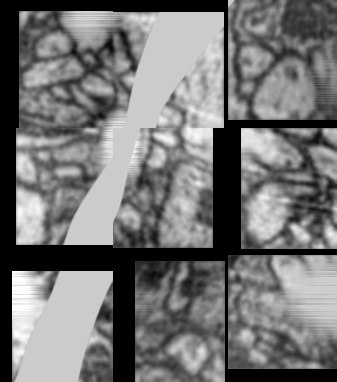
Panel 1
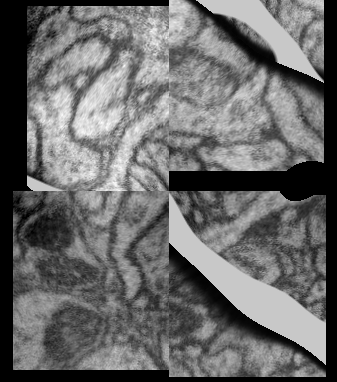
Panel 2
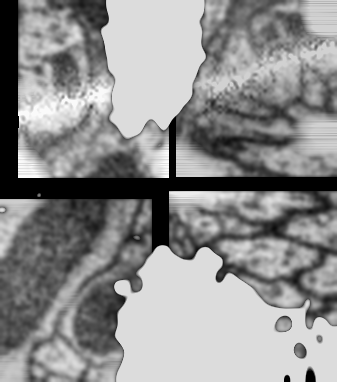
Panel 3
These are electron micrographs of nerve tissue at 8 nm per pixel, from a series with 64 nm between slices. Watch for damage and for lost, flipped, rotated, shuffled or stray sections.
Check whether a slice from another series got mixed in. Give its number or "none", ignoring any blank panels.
3

